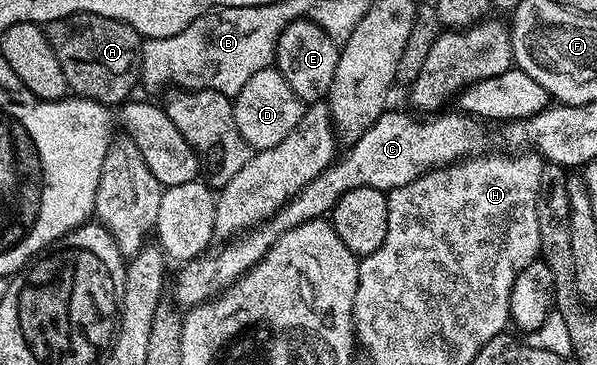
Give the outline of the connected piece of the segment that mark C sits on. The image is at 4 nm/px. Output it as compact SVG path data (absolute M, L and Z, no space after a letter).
M387 109L376 120L376 124L372 124L372 128L368 128L368 132L364 132L364 136L360 136L360 140L356 140L345 151L343 158L341 155L328 168L324 168L320 176L304 184L304 188L300 188L300 192L296 192L296 196L285 202L271 218L221 243L226 249L226 278L233 278L237 282L265 256L276 240L280 240L280 236L284 236L284 232L292 232L292 228L317 218L325 219L340 196L344 196L344 192L352 192L352 188L376 188L389 192L404 184L412 184L412 180L429 170L453 166L487 149L486 134L479 121L461 112L446 113L415 116L413 113L405 114L402 110Z

